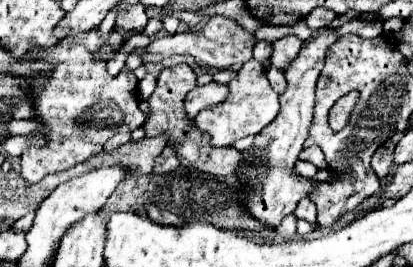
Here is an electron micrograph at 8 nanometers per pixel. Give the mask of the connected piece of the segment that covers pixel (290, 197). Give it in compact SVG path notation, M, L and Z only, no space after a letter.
M322 27L316 31L318 37L312 41L304 41L300 53L296 59L290 61L288 69L284 69L286 77L286 91L280 95L280 113L268 129L262 129L262 133L256 137L254 147L250 151L244 151L244 159L248 167L242 167L238 171L240 183L244 185L248 197L246 197L246 207L248 211L260 219L266 227L278 227L280 221L290 215L298 201L318 185L316 179L302 177L294 171L294 165L298 161L298 153L302 151L302 143L308 137L308 129L312 127L312 105L314 105L314 85L316 79L324 67L324 57L330 45L336 41L338 29L332 27Z

